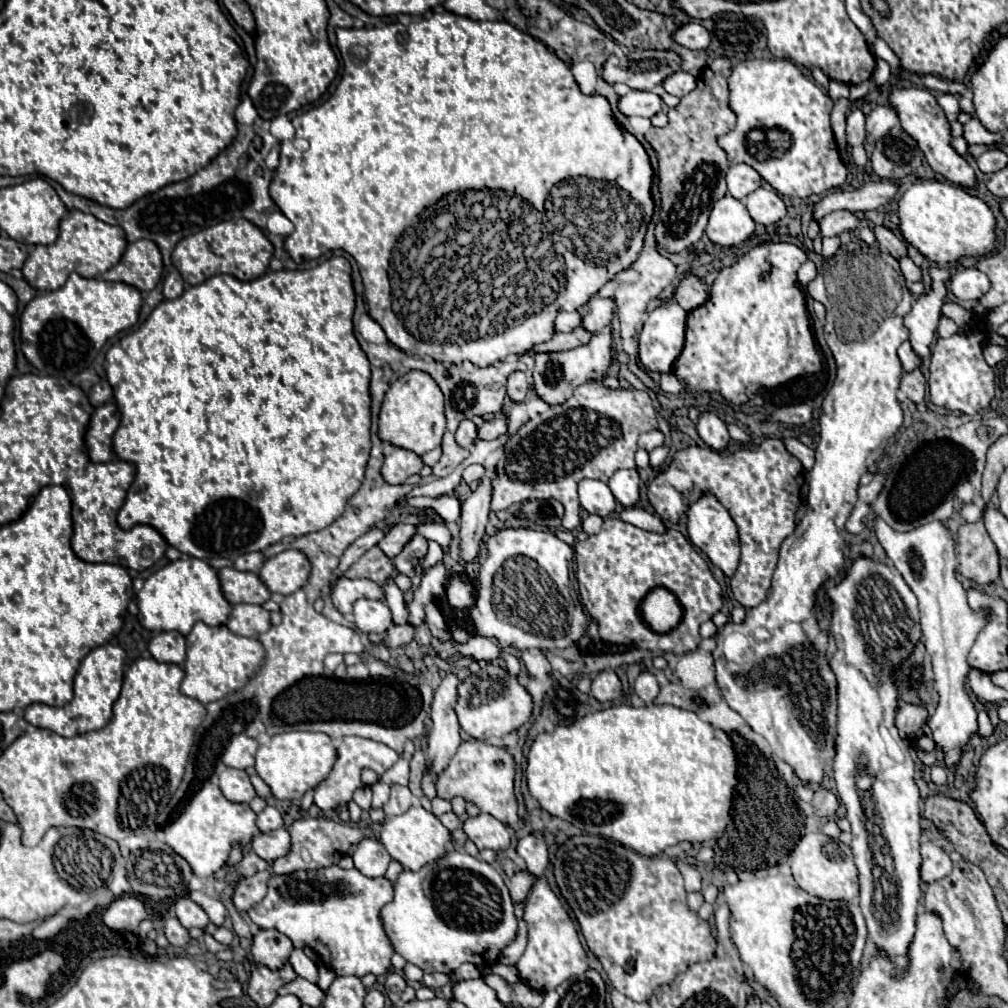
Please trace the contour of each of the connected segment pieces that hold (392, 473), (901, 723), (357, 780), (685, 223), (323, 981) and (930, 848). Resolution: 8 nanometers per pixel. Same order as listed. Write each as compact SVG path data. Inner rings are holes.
M393 449L391 455L385 457L385 463L381 467L381 475L385 477L387 483L391 485L399 485L405 483L405 479L409 475L415 475L423 469L423 459L421 455L409 451L409 449Z
M905 705L897 711L895 717L895 725L901 733L901 739L911 741L915 737L915 733L925 725L927 721L927 711L921 705Z
M343 737L337 741L337 763L331 771L331 775L327 777L327 781L323 781L319 787L315 787L315 805L323 811L335 811L341 805L347 805L351 801L351 795L355 793L355 789L359 789L361 783L361 771L363 769L373 769L377 775L383 775L389 767L393 767L399 759L399 755L387 747L385 743L377 743L365 737Z
M717 57L707 65L697 77L697 89L681 99L675 109L669 109L669 125L663 129L651 127L645 139L659 155L659 189L661 189L661 223L655 227L655 237L659 247L681 253L693 247L705 231L711 203L727 193L725 173L729 171L729 161L725 151L717 145L717 137L725 135L737 123L735 113L729 109L729 79L731 61L727 57Z
M319 965L319 987L323 989L323 991L327 991L329 989L329 985L333 983L333 979L335 979L337 975L333 973L333 969L329 969L327 965Z
M923 841L921 843L921 855L923 855L923 865L921 865L921 879L925 883L933 883L941 877L947 877L953 869L953 863L949 855L945 853L943 847L939 847L933 841Z

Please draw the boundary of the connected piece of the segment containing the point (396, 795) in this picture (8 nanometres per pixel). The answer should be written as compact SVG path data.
M391 785L391 799L389 799L389 803L383 807L383 811L385 811L389 817L393 817L393 815L405 813L411 805L413 805L413 795L411 795L409 787Z

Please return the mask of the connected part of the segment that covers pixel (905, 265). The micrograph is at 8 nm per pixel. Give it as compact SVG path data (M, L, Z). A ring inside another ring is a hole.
M903 257L903 259L899 259L899 263L901 263L901 271L903 271L903 275L905 275L905 279L907 281L921 281L921 277L923 277L923 271L921 271L921 267L917 267L909 257Z

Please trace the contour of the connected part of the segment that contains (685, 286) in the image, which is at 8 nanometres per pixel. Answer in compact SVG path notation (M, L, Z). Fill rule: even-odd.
M695 275L691 277L685 277L681 281L681 285L677 287L677 293L675 293L675 301L685 309L685 311L691 311L699 305L703 305L707 301L707 293L709 293L709 287Z

